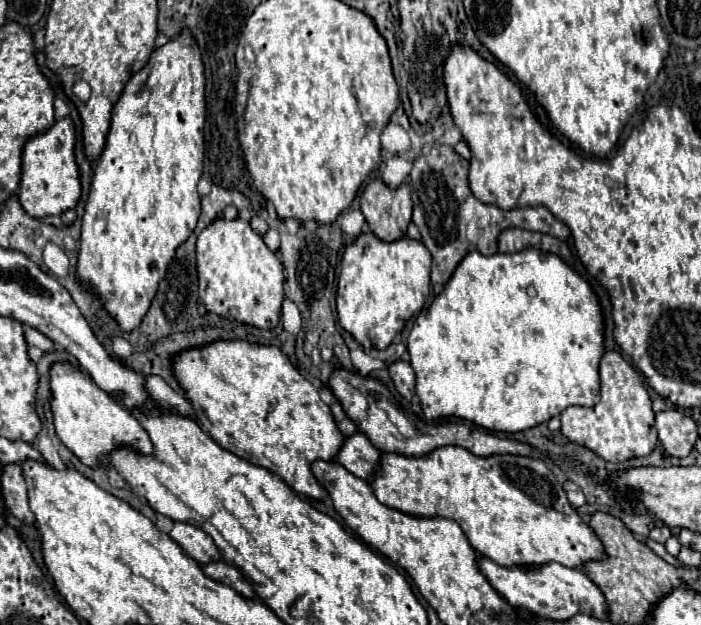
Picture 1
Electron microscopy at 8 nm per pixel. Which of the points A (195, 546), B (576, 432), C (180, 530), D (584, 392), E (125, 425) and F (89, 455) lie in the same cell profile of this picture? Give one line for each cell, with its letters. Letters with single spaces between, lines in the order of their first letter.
A C
B
D
E F

